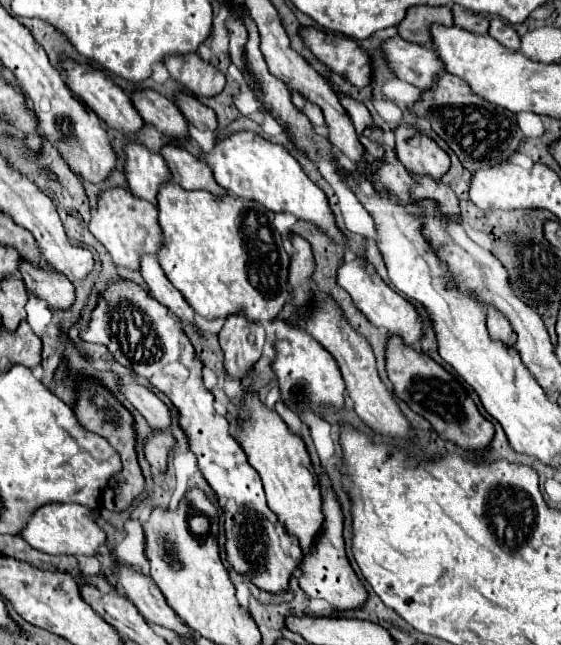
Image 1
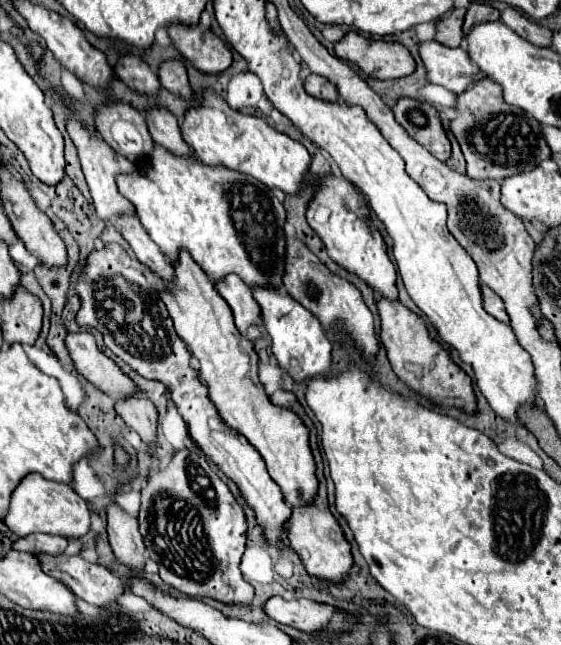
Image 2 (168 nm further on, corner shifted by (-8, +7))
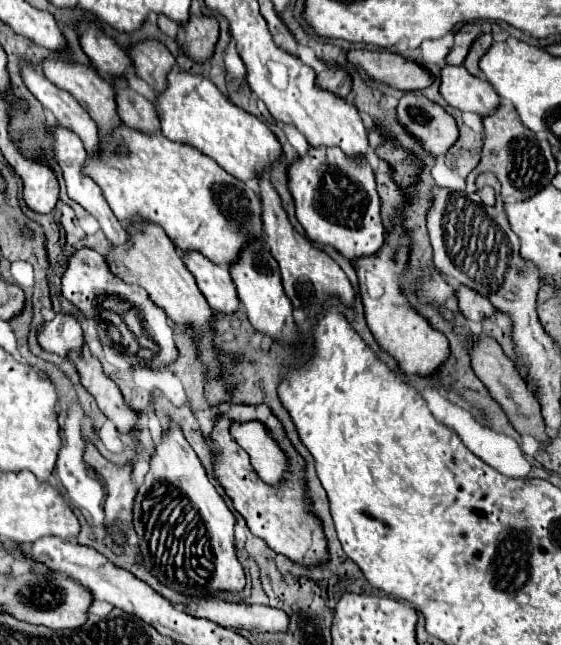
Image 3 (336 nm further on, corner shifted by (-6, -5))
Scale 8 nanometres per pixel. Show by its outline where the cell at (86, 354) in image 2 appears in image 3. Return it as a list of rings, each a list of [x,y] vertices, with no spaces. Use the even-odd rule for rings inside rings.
[[[55,314],[53,320],[45,322],[39,330],[39,344],[61,358],[69,358],[71,352],[83,352],[85,340],[83,330],[75,316]]]

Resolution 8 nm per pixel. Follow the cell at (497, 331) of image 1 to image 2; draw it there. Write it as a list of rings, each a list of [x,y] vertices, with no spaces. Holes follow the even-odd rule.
[[[481,284],[481,296],[483,296],[483,308],[493,316],[497,318],[499,322],[509,322],[509,316],[505,312],[505,304],[503,300],[485,284]]]

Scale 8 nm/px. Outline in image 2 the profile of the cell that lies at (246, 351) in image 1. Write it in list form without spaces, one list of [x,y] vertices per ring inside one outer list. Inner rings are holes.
[[[227,274],[225,278],[217,280],[215,288],[229,304],[237,330],[241,330],[241,334],[245,334],[247,328],[261,318],[261,308],[253,300],[251,288],[235,274]]]

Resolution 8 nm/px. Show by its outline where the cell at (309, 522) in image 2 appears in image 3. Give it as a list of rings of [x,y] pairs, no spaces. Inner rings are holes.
[[[233,404],[231,408],[223,410],[221,416],[217,418],[209,440],[211,440],[211,450],[217,454],[215,476],[221,482],[221,486],[225,488],[227,496],[231,496],[235,510],[247,520],[249,530],[255,536],[263,538],[271,550],[287,556],[289,560],[293,560],[301,566],[323,566],[323,564],[327,564],[329,548],[327,548],[323,524],[321,524],[319,516],[315,516],[311,512],[311,496],[307,492],[307,480],[305,480],[305,462],[299,456],[299,452],[295,450],[295,446],[291,444],[287,432],[283,432],[283,424],[279,424],[279,420],[271,412],[271,408],[267,408],[265,404],[257,404],[257,406],[237,406],[237,404]],[[233,420],[237,420],[237,422],[259,420],[273,432],[275,440],[287,452],[287,458],[291,462],[291,474],[287,476],[285,484],[269,486],[257,476],[257,472],[253,470],[253,466],[249,462],[249,454],[243,448],[239,448],[235,438],[229,434],[229,424]]]

